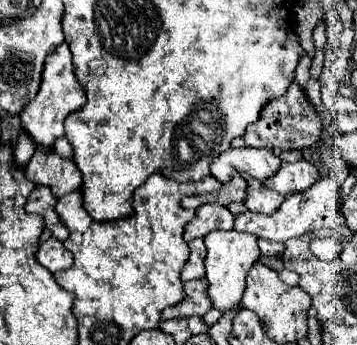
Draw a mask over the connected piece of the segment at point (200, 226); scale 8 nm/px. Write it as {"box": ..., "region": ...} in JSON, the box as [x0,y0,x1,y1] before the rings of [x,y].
{"box":[184,203,234,241],"region":[[[206,203],[196,209],[196,217],[186,225],[184,241],[192,241],[196,237],[204,237],[212,229],[232,229],[234,215],[216,203]]]}

